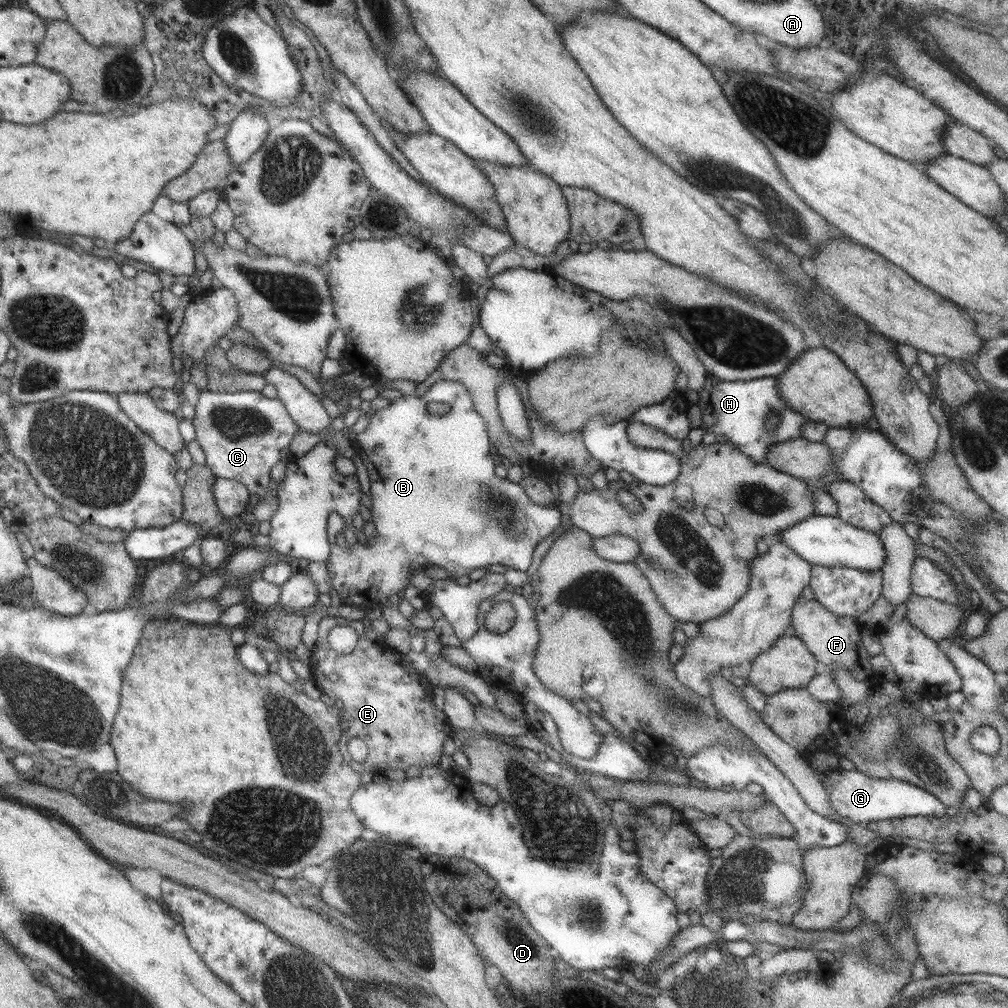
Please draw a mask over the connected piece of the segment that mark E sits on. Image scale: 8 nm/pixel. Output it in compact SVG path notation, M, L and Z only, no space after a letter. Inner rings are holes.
M323 616L318 622L318 637L310 650L310 665L312 667L312 679L320 692L326 694L332 700L339 700L342 704L342 718L347 722L347 730L342 731L338 740L338 750L343 760L361 774L363 771L386 772L387 769L400 768L405 771L409 766L438 766L442 754L443 742L452 736L452 729L448 724L445 713L435 706L432 700L432 688L430 682L423 673L413 670L399 652L379 640L365 638L365 628L361 620L349 620L338 616ZM333 626L350 626L359 634L359 640L355 648L349 654L337 654L331 650L327 642L329 629ZM350 738L360 738L364 741L367 754L363 763L357 763L347 753L347 741Z

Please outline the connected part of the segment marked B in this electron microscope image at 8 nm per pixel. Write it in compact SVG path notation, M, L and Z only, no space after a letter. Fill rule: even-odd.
M441 380L427 389L427 392L420 398L414 395L401 396L398 400L391 402L389 406L372 412L369 414L369 423L365 430L354 438L353 446L354 453L364 461L367 465L367 470L373 476L373 478L369 478L371 480L371 494L369 496L371 496L371 506L373 506L371 512L373 512L373 522L375 522L375 536L367 538L365 544L361 541L355 543L351 549L339 548L337 543L333 544L333 536L326 536L326 538L329 538L329 553L325 566L331 578L331 587L337 592L341 605L357 606L364 612L367 612L370 608L378 607L391 594L397 594L399 590L409 586L409 576L413 572L424 570L430 564L443 568L447 574L450 574L451 578L457 580L472 578L474 575L486 571L490 564L497 563L501 564L501 566L508 566L508 568L525 572L529 568L529 564L531 564L531 556L537 543L550 536L555 528L560 526L562 517L557 505L553 507L537 505L525 494L523 487L519 483L510 482L505 477L497 477L494 474L486 427L482 422L481 416L474 410L467 389L455 380ZM427 402L443 402L443 404L449 404L451 410L445 416L433 416L433 412L427 414L425 406Z

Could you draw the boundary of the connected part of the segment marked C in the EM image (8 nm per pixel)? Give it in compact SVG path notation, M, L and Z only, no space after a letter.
M199 392L192 424L194 439L205 456L204 465L215 476L234 480L247 487L249 494L268 498L269 471L278 461L279 452L288 448L289 440L300 431L278 399L269 399L260 392Z

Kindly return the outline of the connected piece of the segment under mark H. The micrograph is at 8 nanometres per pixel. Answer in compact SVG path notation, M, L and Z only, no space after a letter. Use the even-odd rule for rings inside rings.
M707 374L703 387L693 397L701 411L701 426L705 433L727 437L729 442L756 464L766 464L768 447L777 442L797 439L800 429L807 421L799 412L794 412L785 400L780 398L775 377L761 377L749 380L719 380ZM773 412L780 417L775 431L766 430L766 416Z

